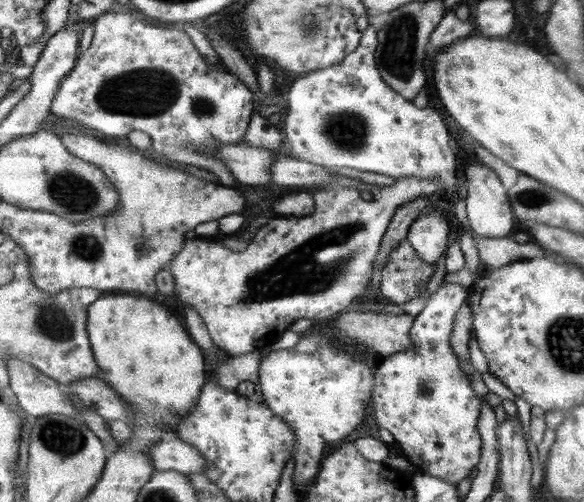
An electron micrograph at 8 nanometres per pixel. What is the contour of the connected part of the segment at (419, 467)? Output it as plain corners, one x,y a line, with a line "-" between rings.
443,280
436,293
430,296
428,306
424,308
421,317
414,320
409,330
413,347
389,354
380,361
371,394
378,426
392,433
402,456
415,467
414,472
425,472
433,478
456,485
467,478
472,468
480,462
482,444
477,429
481,400
476,397
466,373
458,365
457,355
450,347
454,317
464,301
466,289
458,284
447,284

